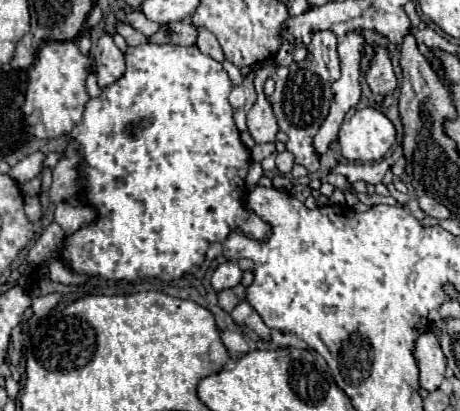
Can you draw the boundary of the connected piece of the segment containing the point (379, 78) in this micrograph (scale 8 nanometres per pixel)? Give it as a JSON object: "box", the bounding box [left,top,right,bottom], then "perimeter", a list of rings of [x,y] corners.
{"box":[366,47,396,95],"perimeter":[[[384,47],[376,49],[376,57],[372,61],[372,67],[366,73],[366,81],[372,89],[372,93],[386,95],[386,93],[394,91],[396,77],[394,77],[394,71],[392,71],[392,63],[388,59],[388,51]]]}

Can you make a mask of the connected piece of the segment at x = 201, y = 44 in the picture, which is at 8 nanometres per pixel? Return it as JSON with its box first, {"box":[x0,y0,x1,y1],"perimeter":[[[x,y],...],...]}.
{"box":[196,27,224,61],"perimeter":[[[196,27],[196,29],[198,29],[196,47],[198,47],[204,55],[208,55],[208,57],[212,57],[212,59],[216,59],[216,61],[222,61],[222,59],[224,59],[224,53],[222,53],[222,49],[220,49],[218,39],[216,39],[208,29],[204,29],[204,27]]]}

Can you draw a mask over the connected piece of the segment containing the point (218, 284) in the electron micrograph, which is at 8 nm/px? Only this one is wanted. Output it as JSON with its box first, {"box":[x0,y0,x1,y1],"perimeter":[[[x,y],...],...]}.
{"box":[212,261,242,291],"perimeter":[[[226,261],[222,263],[214,275],[212,275],[212,287],[216,291],[222,291],[222,289],[230,289],[234,285],[238,285],[242,279],[242,269],[238,267],[236,261]]]}

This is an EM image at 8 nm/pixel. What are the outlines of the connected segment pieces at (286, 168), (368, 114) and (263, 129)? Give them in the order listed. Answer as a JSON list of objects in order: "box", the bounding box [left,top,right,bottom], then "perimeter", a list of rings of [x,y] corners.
[{"box":[276,151,294,175],"perimeter":[[[282,151],[276,155],[276,169],[284,175],[288,175],[292,171],[294,165],[294,155],[290,155],[290,151]]]},{"box":[338,107,396,161],"perimeter":[[[372,107],[356,109],[338,131],[340,153],[348,161],[378,161],[392,147],[394,139],[396,129],[390,119]]]},{"box":[248,91,278,143],"perimeter":[[[260,91],[254,107],[248,111],[248,131],[256,143],[272,143],[276,141],[278,125],[276,117],[272,113],[272,107],[266,99],[266,95]]]}]

